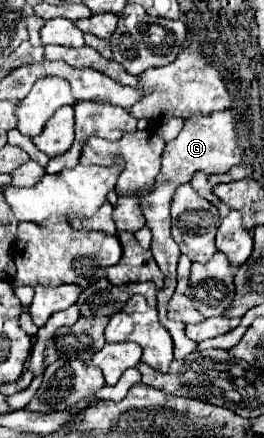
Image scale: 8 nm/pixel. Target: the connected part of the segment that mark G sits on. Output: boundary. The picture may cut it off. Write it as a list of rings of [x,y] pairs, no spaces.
[[[218,111],[218,113],[210,113],[210,115],[188,117],[182,133],[174,141],[166,143],[166,147],[164,147],[162,169],[154,181],[154,189],[146,195],[138,195],[144,217],[146,217],[146,225],[152,231],[150,251],[152,251],[160,271],[164,273],[164,287],[158,291],[158,313],[160,313],[162,325],[170,331],[170,335],[174,339],[174,357],[176,359],[184,359],[188,353],[192,353],[196,349],[196,343],[184,335],[184,323],[170,321],[166,317],[166,305],[168,305],[170,297],[174,295],[174,287],[176,287],[176,263],[180,257],[180,249],[178,249],[178,245],[174,245],[174,239],[170,237],[170,203],[172,203],[172,195],[174,195],[176,187],[190,183],[190,179],[196,171],[202,171],[206,175],[226,173],[226,171],[230,171],[230,167],[234,167],[242,161],[242,151],[238,147],[238,139],[236,139],[236,131],[234,131],[234,123],[236,123],[234,117],[236,117],[234,111]]]

